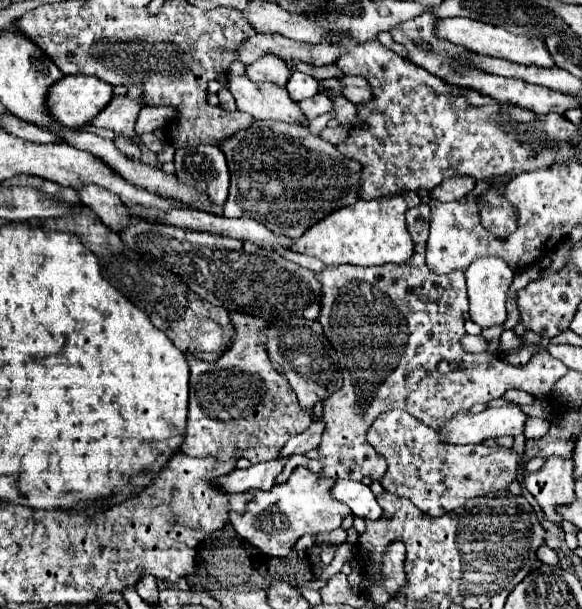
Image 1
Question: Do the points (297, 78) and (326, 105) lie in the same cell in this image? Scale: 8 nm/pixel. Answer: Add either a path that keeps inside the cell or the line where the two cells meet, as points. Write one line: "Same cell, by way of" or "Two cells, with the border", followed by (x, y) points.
Two cells, with the border (297, 102), (303, 101), (304, 99), (309, 99), (310, 97), (315, 97), (321, 90)

